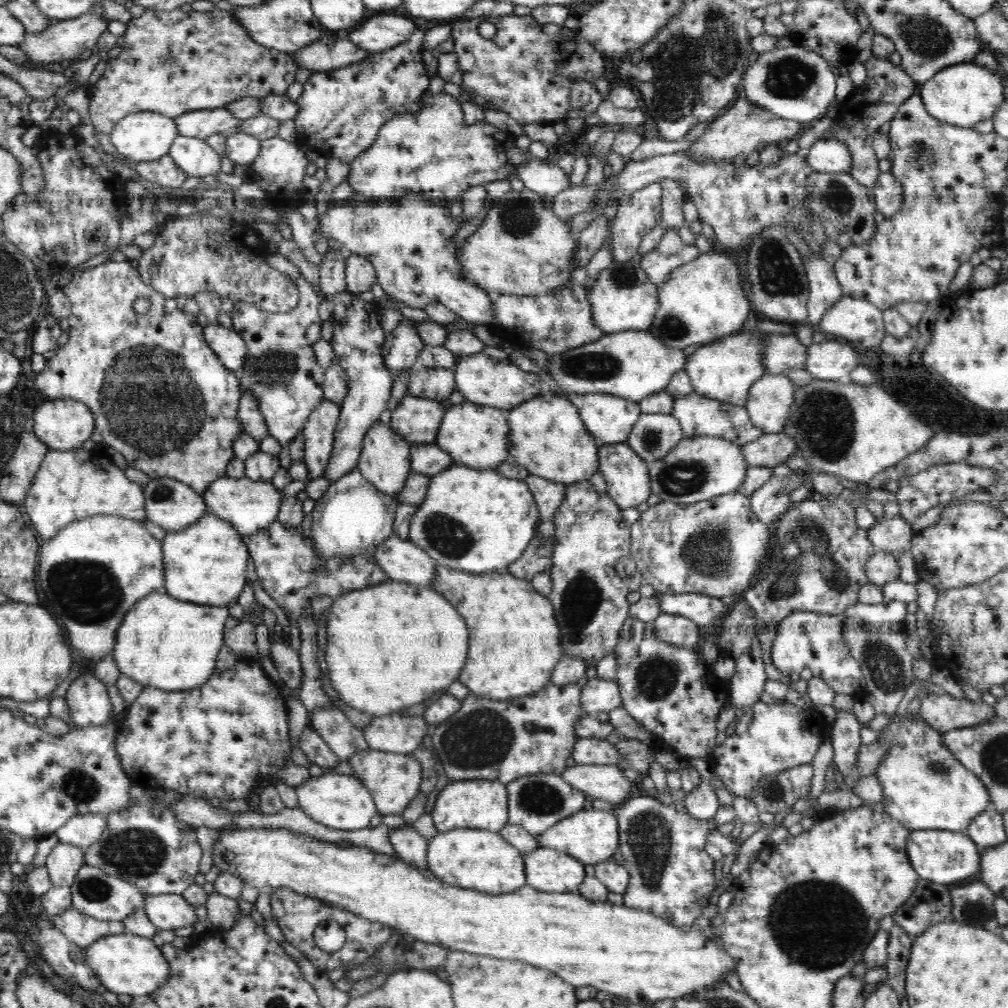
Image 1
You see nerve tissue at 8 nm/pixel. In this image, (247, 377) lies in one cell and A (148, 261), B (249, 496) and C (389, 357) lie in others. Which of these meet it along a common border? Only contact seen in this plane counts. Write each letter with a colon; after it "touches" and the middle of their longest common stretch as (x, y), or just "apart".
A: touches (291, 281)
B: apart
C: apart

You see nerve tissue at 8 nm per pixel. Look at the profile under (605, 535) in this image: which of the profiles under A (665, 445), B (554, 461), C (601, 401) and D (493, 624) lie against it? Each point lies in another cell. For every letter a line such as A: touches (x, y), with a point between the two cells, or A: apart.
A: apart
B: touches (578, 480)
C: apart
D: touches (557, 623)

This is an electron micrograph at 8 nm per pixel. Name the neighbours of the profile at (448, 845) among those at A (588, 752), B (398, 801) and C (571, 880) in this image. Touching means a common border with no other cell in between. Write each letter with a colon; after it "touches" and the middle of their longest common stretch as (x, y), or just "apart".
A: apart
B: apart
C: touches (524, 868)

